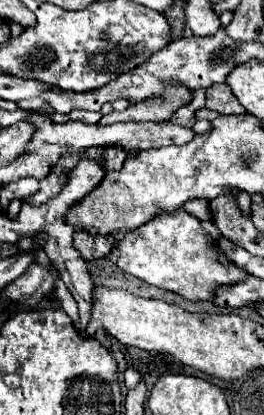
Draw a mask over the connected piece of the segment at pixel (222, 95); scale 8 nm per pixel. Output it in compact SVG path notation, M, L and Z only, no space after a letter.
M225 82L207 88L207 108L219 114L245 114L243 106L233 96L231 88L227 88Z

